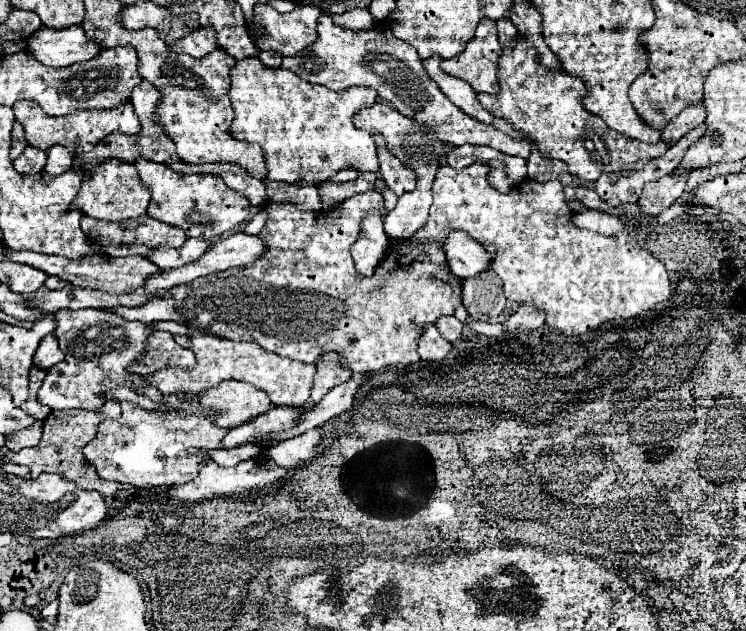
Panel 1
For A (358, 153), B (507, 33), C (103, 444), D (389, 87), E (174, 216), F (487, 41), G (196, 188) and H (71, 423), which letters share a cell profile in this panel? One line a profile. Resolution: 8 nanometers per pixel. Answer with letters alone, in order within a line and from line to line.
A
B
C
D
E G
F
H

